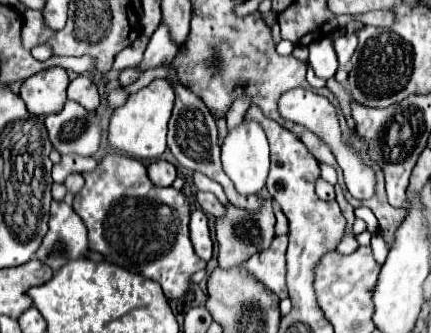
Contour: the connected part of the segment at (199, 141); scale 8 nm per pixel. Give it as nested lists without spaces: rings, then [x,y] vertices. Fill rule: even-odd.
[[[168,78],[170,84],[174,86],[176,92],[176,102],[174,102],[174,110],[172,110],[172,120],[168,122],[168,148],[172,150],[174,158],[188,170],[194,172],[202,172],[208,178],[216,180],[218,184],[222,184],[228,200],[242,210],[248,212],[258,212],[262,208],[262,198],[260,196],[250,196],[250,198],[242,198],[234,184],[230,182],[230,178],[224,174],[222,164],[220,164],[220,146],[218,146],[218,130],[216,130],[216,120],[212,116],[212,112],[206,108],[206,104],[202,102],[202,98],[198,98],[188,86],[180,84],[174,78]]]

